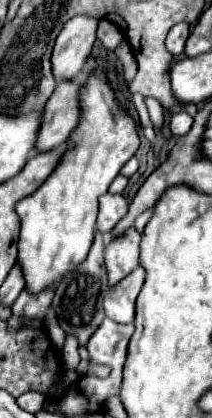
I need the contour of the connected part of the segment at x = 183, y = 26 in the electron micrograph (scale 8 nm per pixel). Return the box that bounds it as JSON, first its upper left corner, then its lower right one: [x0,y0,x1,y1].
[167,22,191,56]

